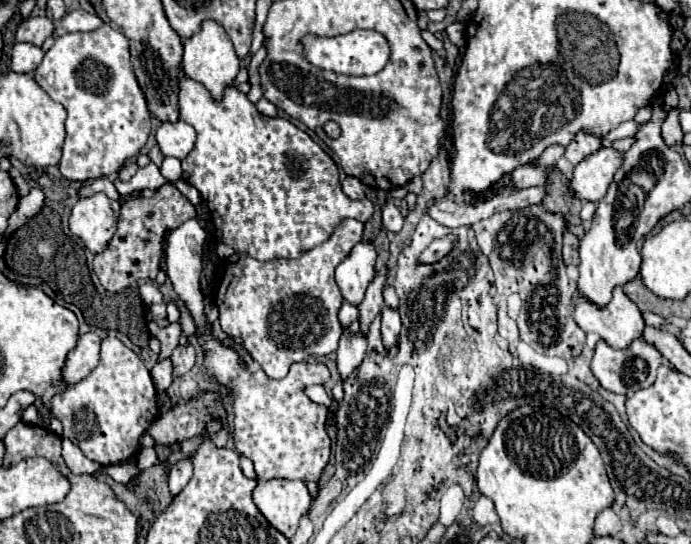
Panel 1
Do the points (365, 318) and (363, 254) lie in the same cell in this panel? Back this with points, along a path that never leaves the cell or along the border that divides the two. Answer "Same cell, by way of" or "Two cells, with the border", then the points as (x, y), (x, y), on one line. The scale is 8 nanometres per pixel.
Two cells, with the border (358, 307), (362, 303), (362, 300), (364, 300), (365, 298), (366, 290), (368, 289), (370, 282), (374, 279), (374, 276), (377, 272), (377, 268)

